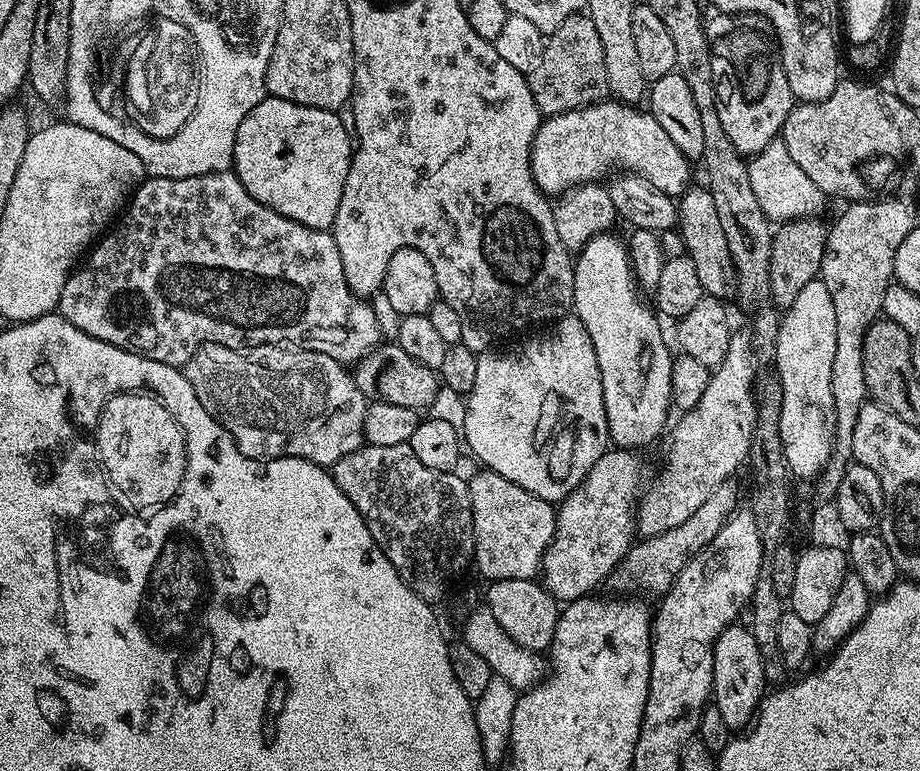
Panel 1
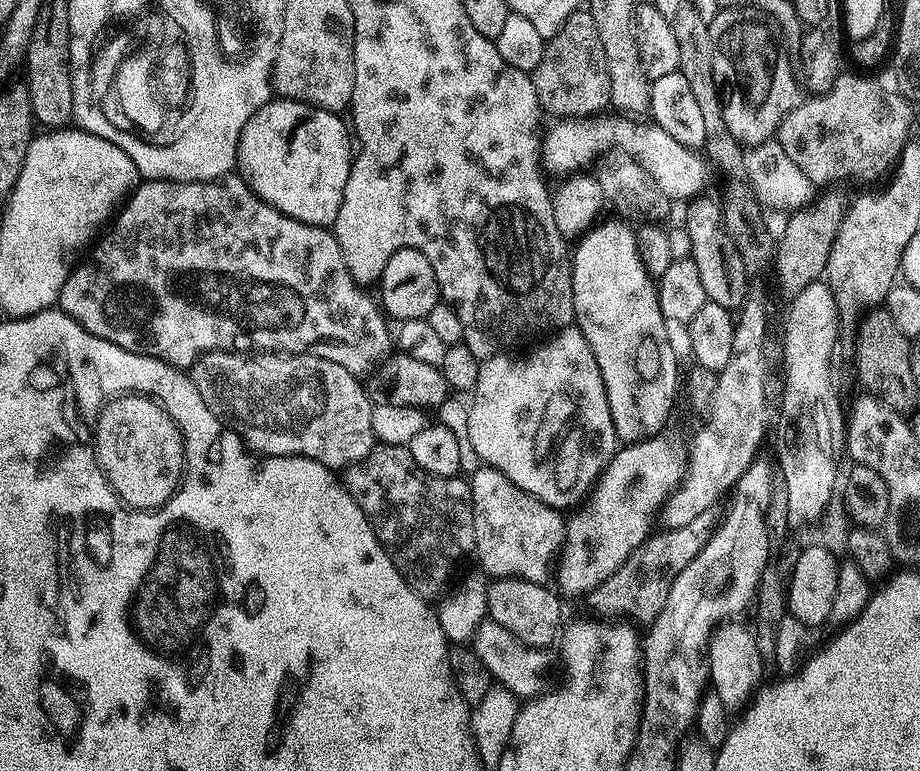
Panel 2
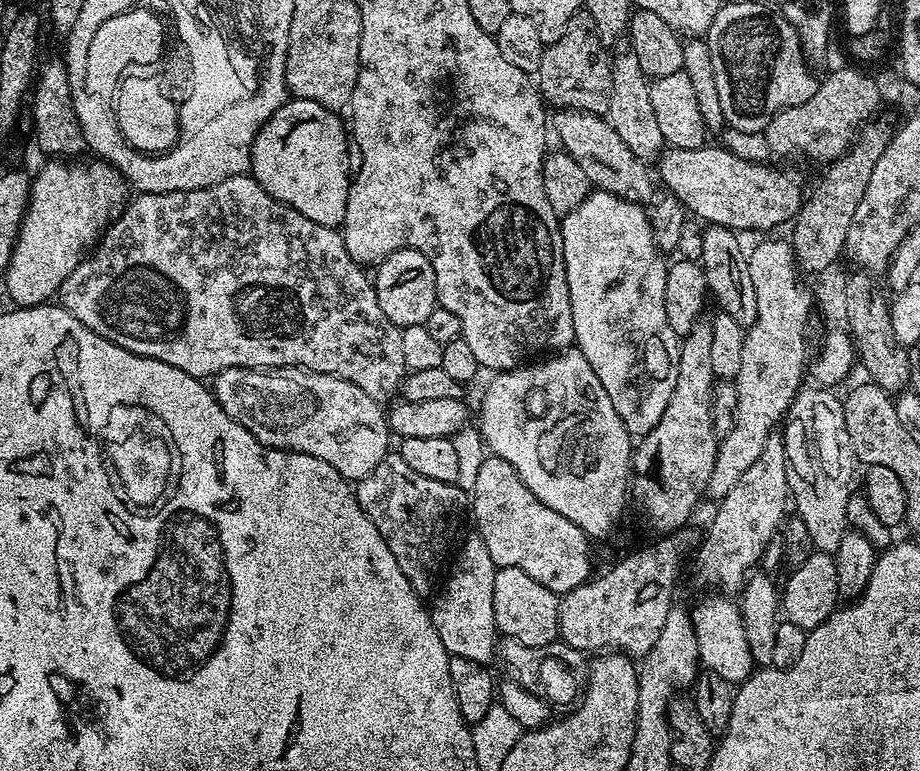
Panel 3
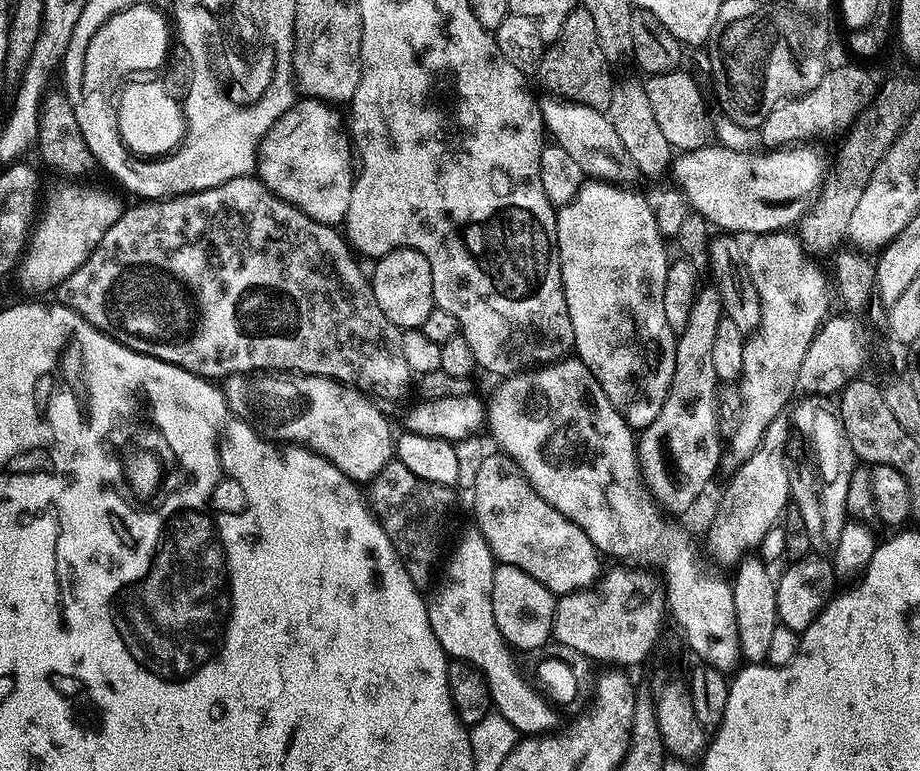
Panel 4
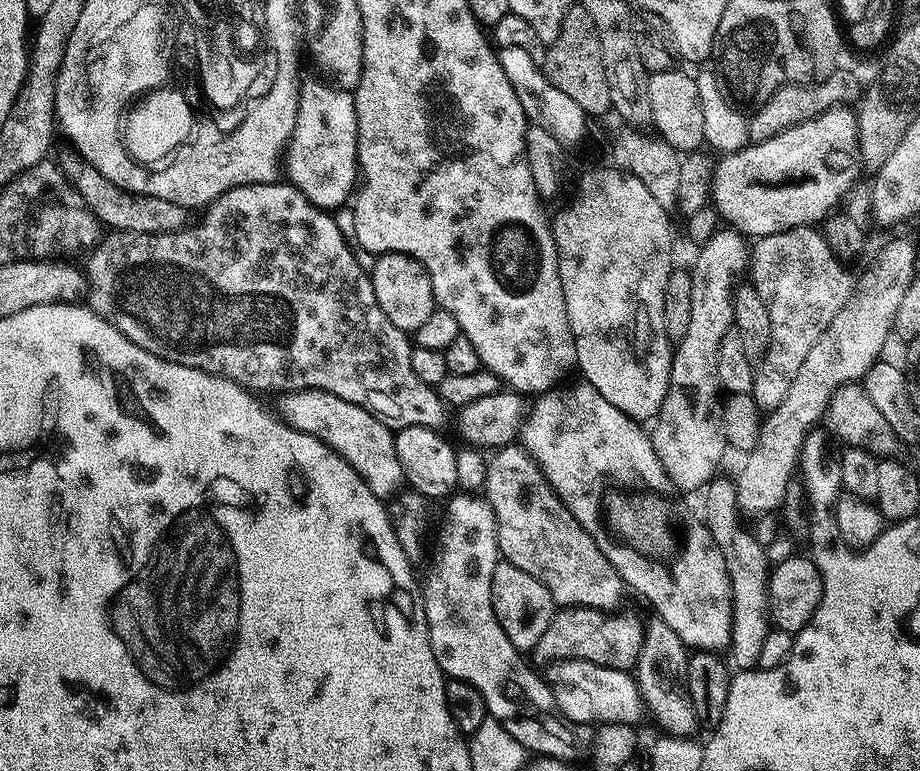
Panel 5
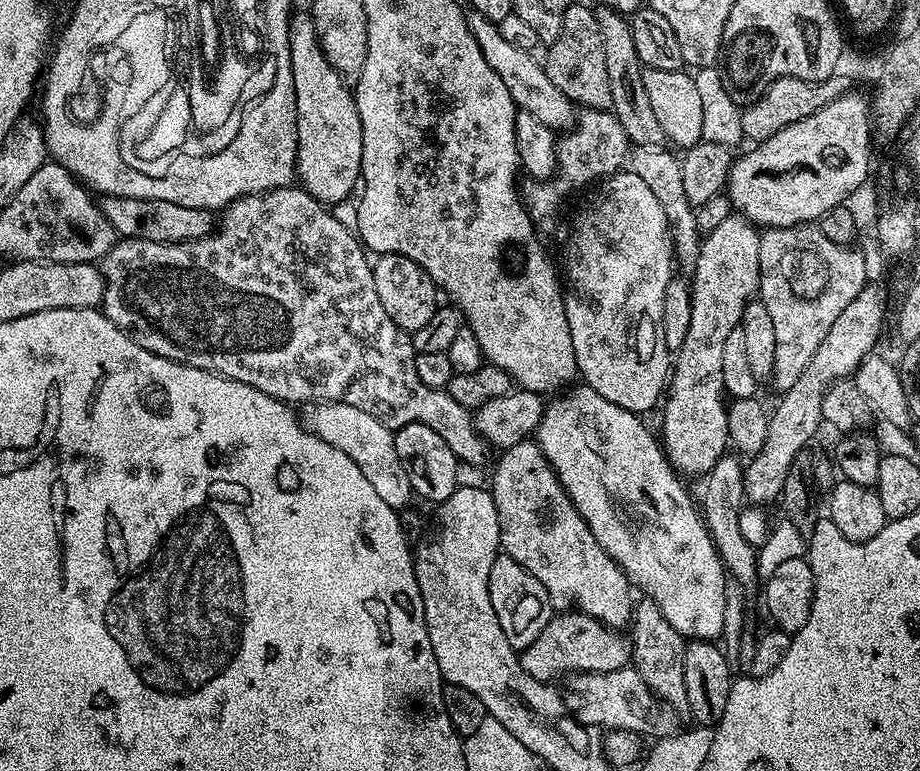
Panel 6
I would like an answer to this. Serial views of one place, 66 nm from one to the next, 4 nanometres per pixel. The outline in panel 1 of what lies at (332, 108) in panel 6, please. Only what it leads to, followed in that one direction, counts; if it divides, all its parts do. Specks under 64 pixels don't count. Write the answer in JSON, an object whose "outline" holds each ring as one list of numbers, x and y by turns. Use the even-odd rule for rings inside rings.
{"outline":[[265,95,254,110,242,118,234,142,232,168,236,177,258,202,272,208,278,214,308,228,331,229,338,214,338,202,342,202,342,190,346,186,346,174,350,170,354,140,347,123,339,120,336,112,321,108,286,102,277,96]]}

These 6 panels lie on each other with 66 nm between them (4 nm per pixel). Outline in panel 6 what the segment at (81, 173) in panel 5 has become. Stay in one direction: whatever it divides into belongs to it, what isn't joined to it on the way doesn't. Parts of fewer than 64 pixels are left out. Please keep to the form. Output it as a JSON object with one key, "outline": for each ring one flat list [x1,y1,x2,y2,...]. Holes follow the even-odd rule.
{"outline":[[101,195,98,200,106,222,114,226,117,237,152,242,182,242,206,236,214,228,214,216,207,208,187,208,178,202,162,202,158,198,126,198]]}

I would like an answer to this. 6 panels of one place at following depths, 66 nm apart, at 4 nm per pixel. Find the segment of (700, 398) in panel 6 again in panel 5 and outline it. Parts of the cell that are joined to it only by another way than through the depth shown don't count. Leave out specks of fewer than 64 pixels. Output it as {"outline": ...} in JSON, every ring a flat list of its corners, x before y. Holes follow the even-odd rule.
{"outline":[[718,230,697,251,700,253,696,256,696,265,691,265,690,268,694,301,690,309,690,326,682,339,675,341,666,398,662,402,660,413,654,417,654,423,651,425,653,428,650,428,652,445,658,454,658,462,662,462,669,480,679,491,680,488,684,492,692,492,695,488,703,489,721,471,720,463,724,460,726,437,722,415,722,389,718,378,718,346,722,346,722,338,726,338,726,330,734,327,732,272,740,272,743,268,745,271,750,264,750,248,747,243,745,245,744,243,746,240,741,233,735,230]]}

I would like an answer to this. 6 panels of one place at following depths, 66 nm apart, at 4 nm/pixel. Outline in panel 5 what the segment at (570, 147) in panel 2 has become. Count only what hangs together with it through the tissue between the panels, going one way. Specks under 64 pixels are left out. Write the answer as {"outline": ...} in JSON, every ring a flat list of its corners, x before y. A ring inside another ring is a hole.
{"outline":[[844,106,826,110,821,114,821,116,814,117,813,120,807,120,801,124,796,124,790,130,782,130,782,134,774,134,774,138,759,142,750,142,742,150,721,155,719,159,715,161,714,171,710,176,711,203,714,205,719,219,723,221,723,223,724,220,728,223,725,225,731,226,735,231,748,238,759,238,761,236,769,236,770,234,778,234,779,232,785,232,791,228,819,225,821,221,823,221,825,217,827,217,829,213,839,205,836,203,838,203,839,200,851,190,852,183,856,180,856,168,858,172,857,142,858,134,856,133,856,112,849,110]]}

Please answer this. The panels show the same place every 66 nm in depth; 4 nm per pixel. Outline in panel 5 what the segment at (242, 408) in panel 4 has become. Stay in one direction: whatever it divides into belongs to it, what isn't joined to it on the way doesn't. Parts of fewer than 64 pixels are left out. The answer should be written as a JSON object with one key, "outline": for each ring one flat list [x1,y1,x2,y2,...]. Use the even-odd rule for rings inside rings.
{"outline":[[321,388,282,392,277,400,280,401,277,402,275,411,279,419,294,430,310,434,333,448,342,459,350,462,350,466,354,466,356,473,363,478,366,486,370,486,370,490,374,490,376,496,391,497,405,483,404,471,398,462,393,429,381,422,374,413,367,412,354,402,346,402,346,398,324,392]]}

